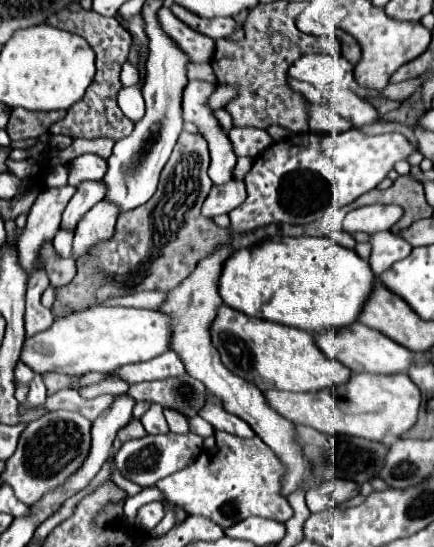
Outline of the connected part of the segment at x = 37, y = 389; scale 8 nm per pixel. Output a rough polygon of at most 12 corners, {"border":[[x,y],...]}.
{"border":[[39,376],[29,384],[27,400],[19,406],[25,414],[31,408],[43,406],[47,392]]}

